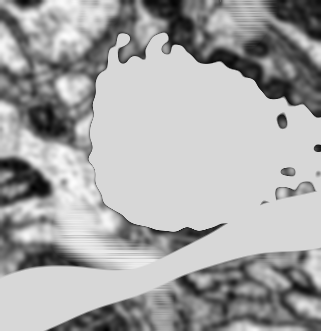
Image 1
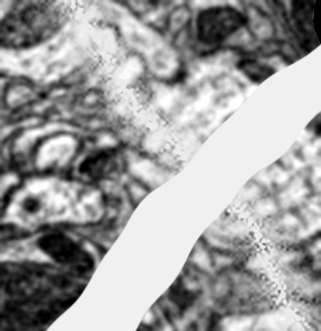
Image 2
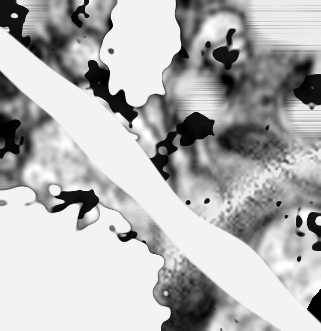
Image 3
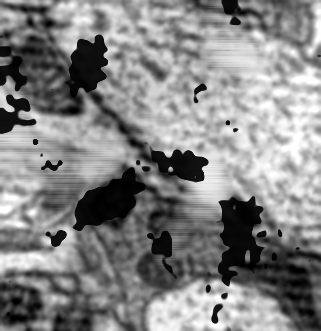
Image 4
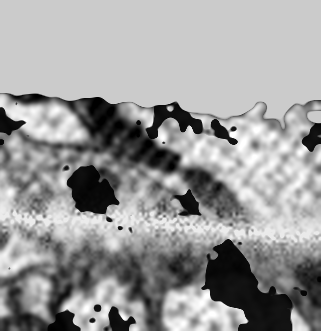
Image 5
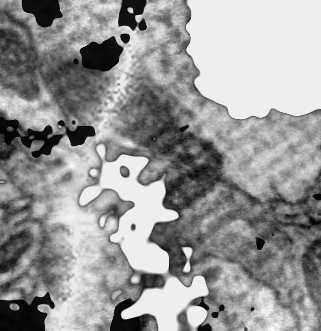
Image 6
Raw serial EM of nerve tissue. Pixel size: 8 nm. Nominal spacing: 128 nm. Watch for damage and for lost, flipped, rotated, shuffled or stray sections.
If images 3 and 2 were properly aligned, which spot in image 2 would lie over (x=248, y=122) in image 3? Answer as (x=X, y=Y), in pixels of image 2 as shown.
(x=90, y=208)

